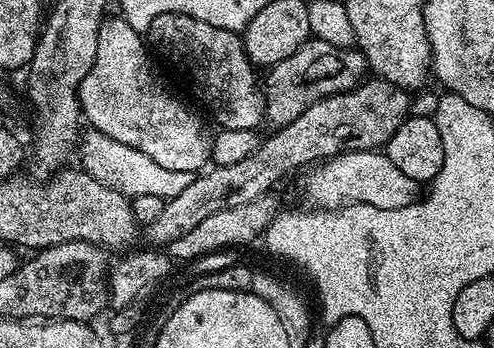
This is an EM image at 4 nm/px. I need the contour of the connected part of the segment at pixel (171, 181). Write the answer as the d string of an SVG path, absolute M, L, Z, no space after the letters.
M95 129L83 132L78 149L78 159L79 155L79 166L87 171L88 175L102 181L103 184L110 185L111 188L122 192L130 199L147 194L162 196L165 199L172 198L182 193L182 190L186 189L197 176L193 171L165 169L156 161L152 161L150 157L146 157L140 150L122 145L121 142L114 141Z

